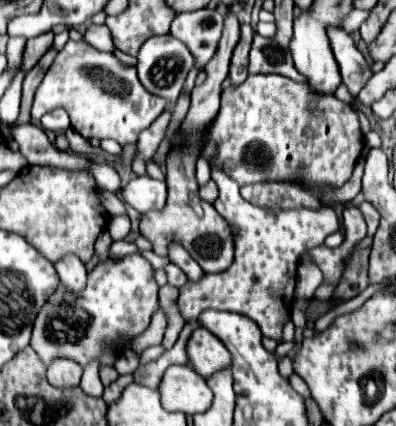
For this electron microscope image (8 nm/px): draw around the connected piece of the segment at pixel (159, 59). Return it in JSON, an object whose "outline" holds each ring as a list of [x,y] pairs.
{"outline":[[[166,34],[166,36],[152,36],[152,38],[148,38],[142,44],[142,48],[140,48],[136,58],[138,58],[138,64],[136,64],[138,78],[140,78],[142,86],[150,94],[162,96],[170,104],[174,104],[178,100],[178,96],[180,96],[180,90],[184,86],[186,74],[192,70],[192,54],[188,54],[188,48],[180,40],[172,38],[170,34]]]}

